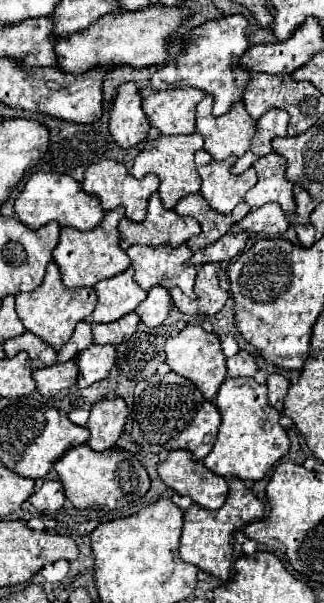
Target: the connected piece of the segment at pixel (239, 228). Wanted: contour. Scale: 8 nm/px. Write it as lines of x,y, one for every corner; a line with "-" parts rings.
274,203
264,205
262,209
252,209
242,221
234,223
230,233
256,233
264,235
266,239
274,239
282,235
290,227
288,217
282,213
282,209

